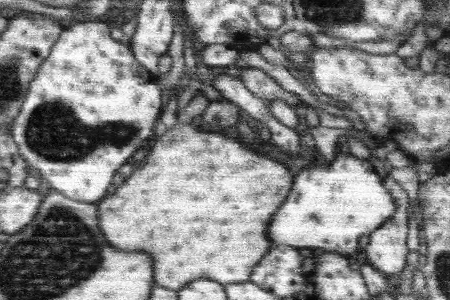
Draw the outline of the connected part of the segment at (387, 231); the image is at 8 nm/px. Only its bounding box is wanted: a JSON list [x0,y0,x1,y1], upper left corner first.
[364,176,409,276]

